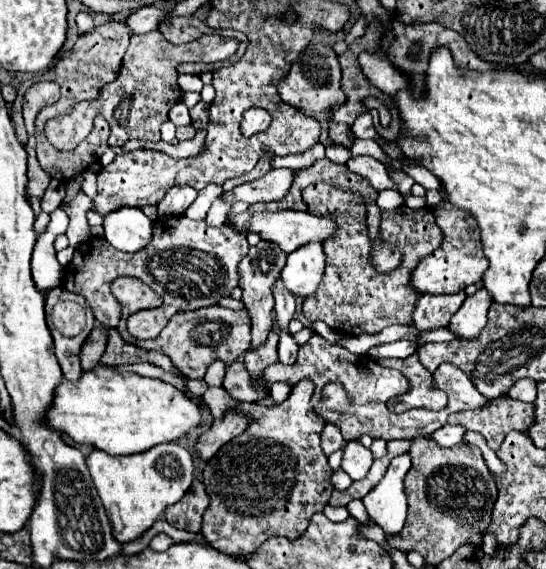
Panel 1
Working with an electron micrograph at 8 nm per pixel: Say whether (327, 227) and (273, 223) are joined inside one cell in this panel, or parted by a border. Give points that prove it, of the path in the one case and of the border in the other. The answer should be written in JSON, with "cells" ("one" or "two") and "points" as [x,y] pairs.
{"cells":"one","points":[[301,219]]}

